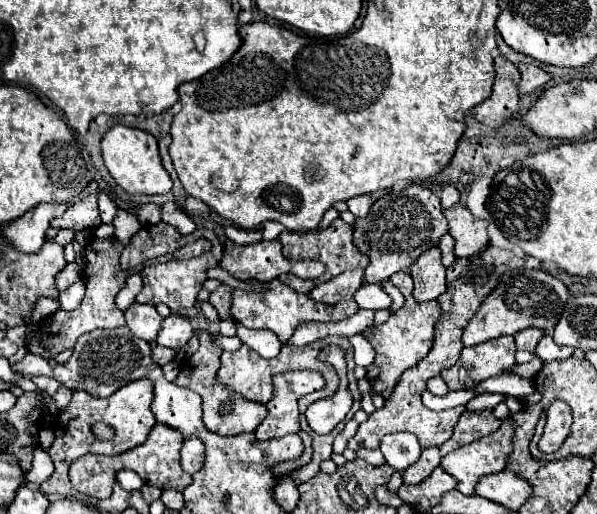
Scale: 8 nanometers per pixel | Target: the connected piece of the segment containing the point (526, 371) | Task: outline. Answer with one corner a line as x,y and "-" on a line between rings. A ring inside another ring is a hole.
534,358
528,364
516,364
514,368
510,368
506,374
516,374
522,378
536,378
536,374
542,370
542,362
538,358

